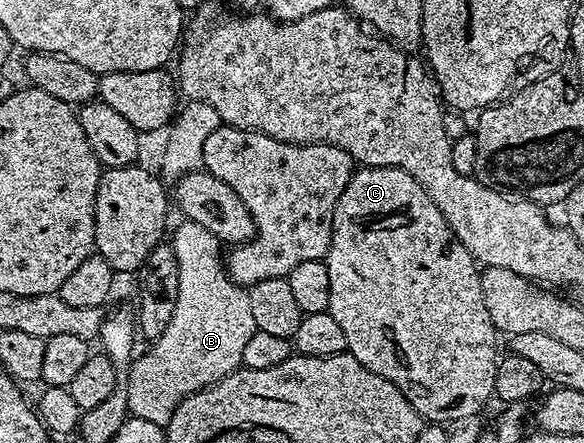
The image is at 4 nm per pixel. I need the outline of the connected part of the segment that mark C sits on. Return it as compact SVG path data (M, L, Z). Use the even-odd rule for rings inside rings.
M360 167L351 176L349 186L337 198L337 206L333 210L333 226L331 227L331 245L325 257L325 263L329 270L329 306L327 311L333 314L333 319L339 323L342 332L345 334L347 351L361 366L373 370L373 374L381 374L417 410L424 421L427 422L448 422L447 420L467 420L475 416L487 404L487 399L495 396L495 375L497 366L501 359L499 352L499 340L497 330L491 321L489 310L485 306L485 298L481 290L481 272L477 262L465 250L465 246L453 234L451 227L445 222L441 210L433 206L433 198L421 190L421 186L405 170L400 168L368 168Z

